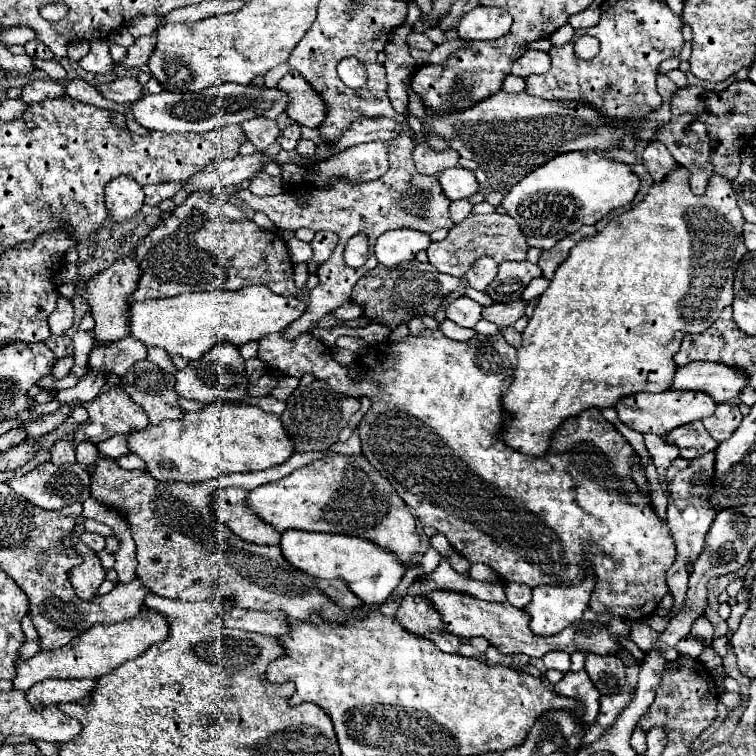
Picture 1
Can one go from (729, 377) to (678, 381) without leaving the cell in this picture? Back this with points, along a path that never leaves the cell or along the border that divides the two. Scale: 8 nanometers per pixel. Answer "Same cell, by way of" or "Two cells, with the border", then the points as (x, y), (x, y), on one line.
Same cell, by way of (703, 379)

